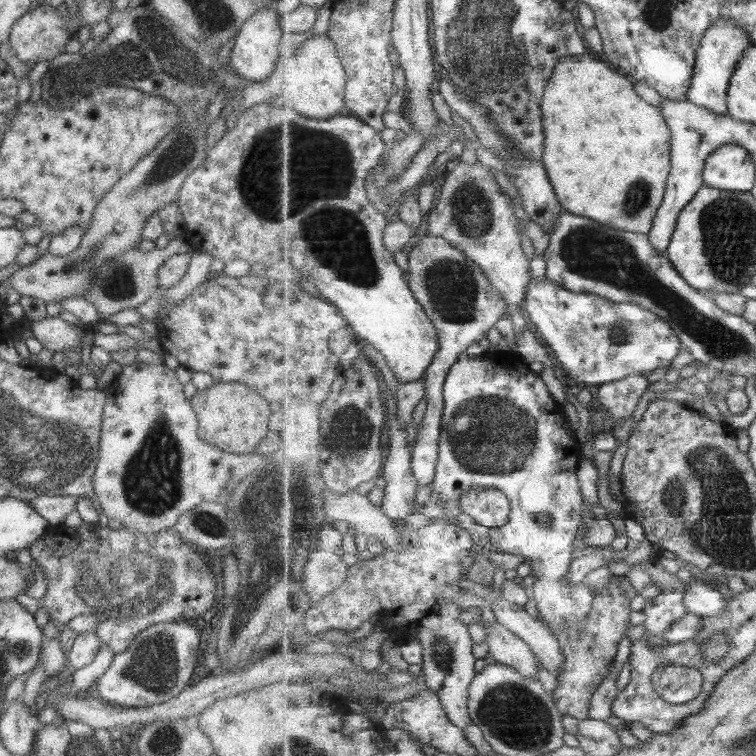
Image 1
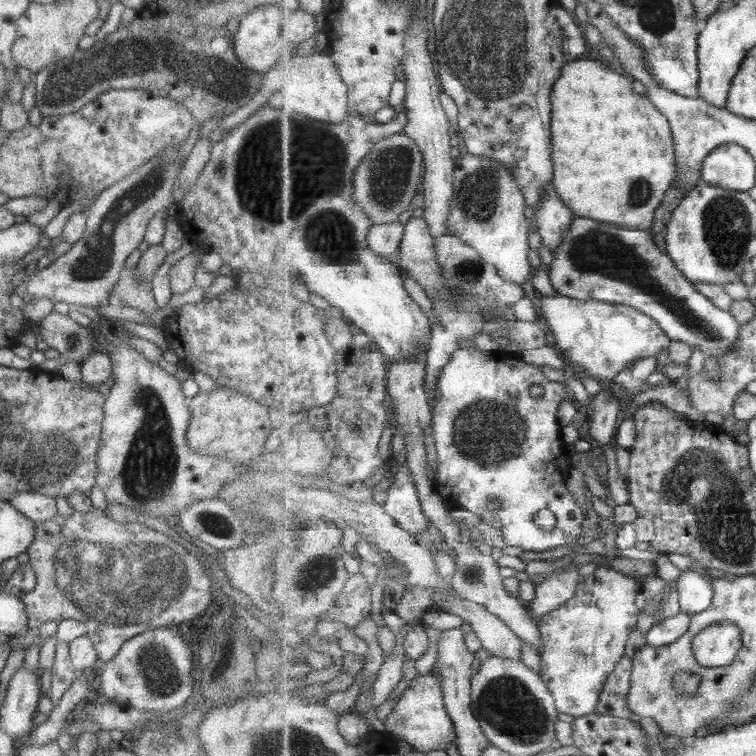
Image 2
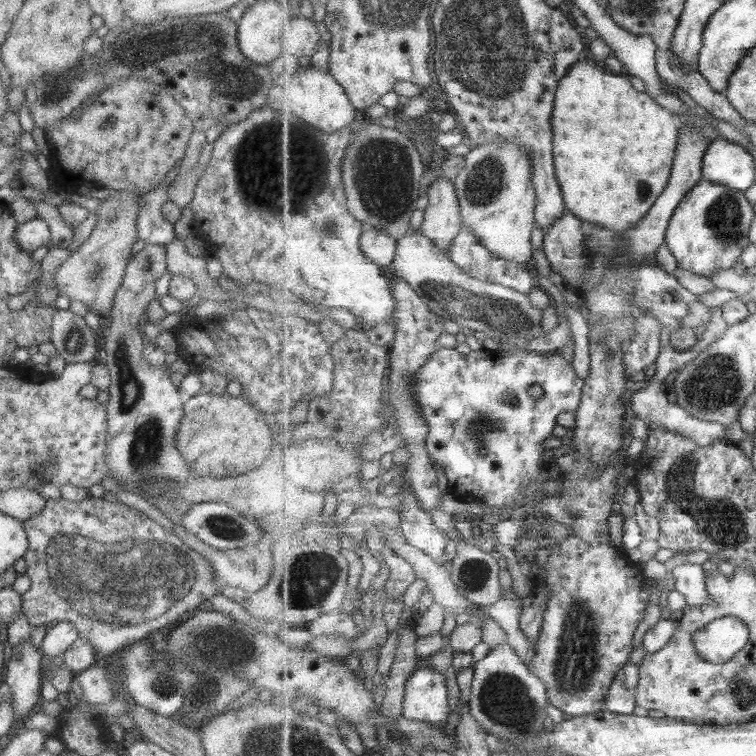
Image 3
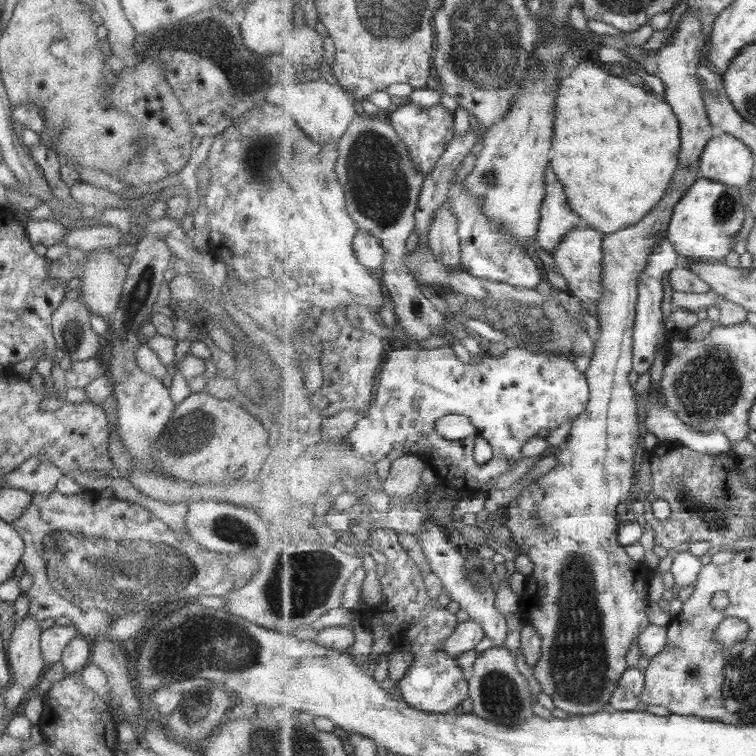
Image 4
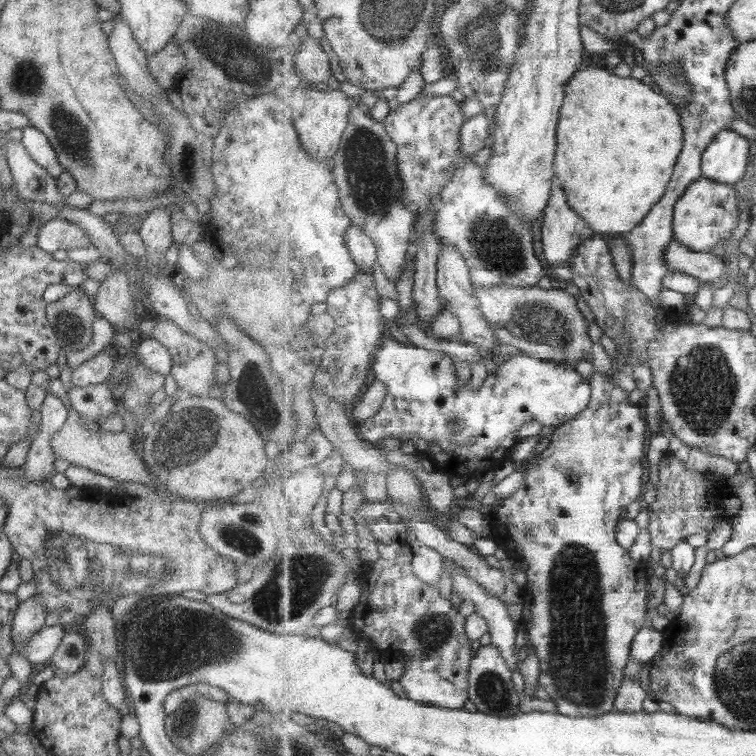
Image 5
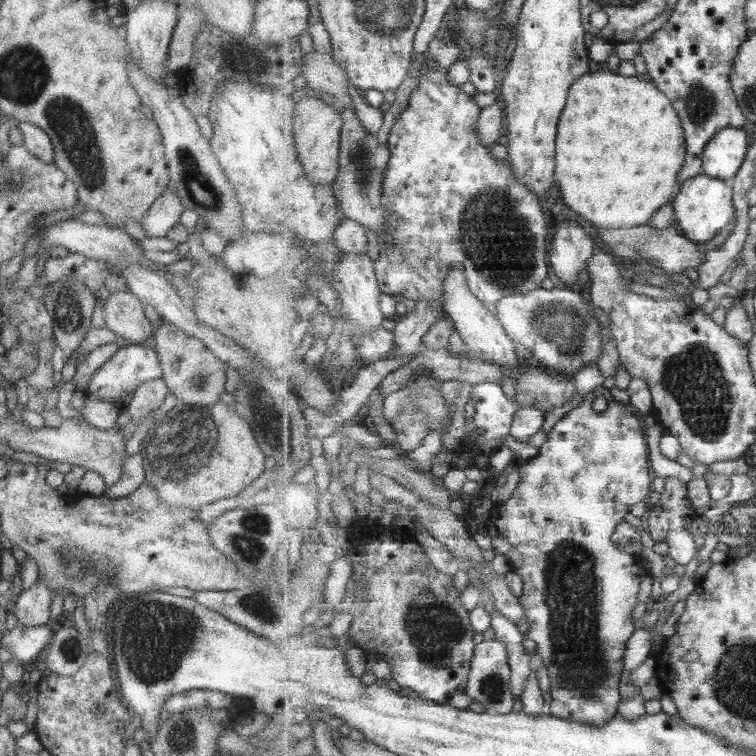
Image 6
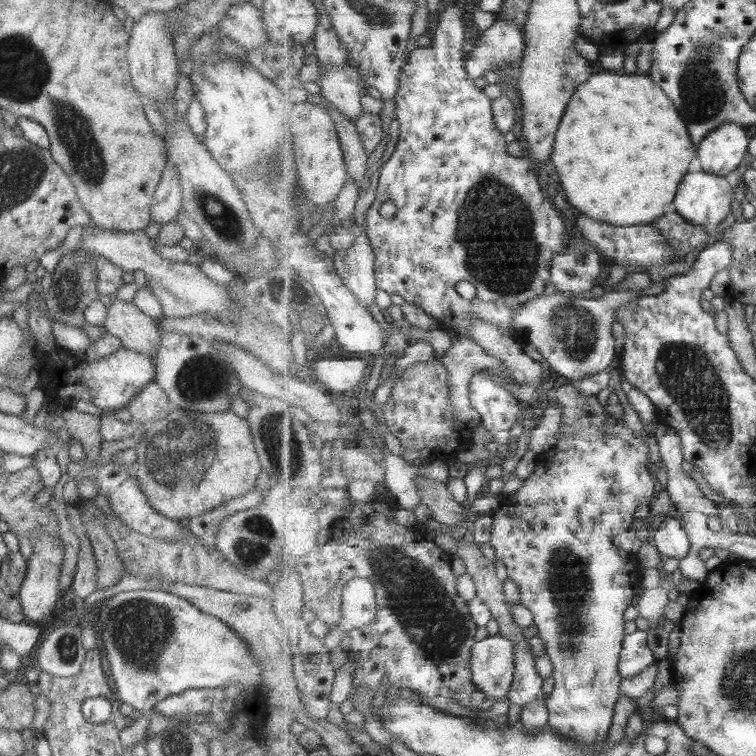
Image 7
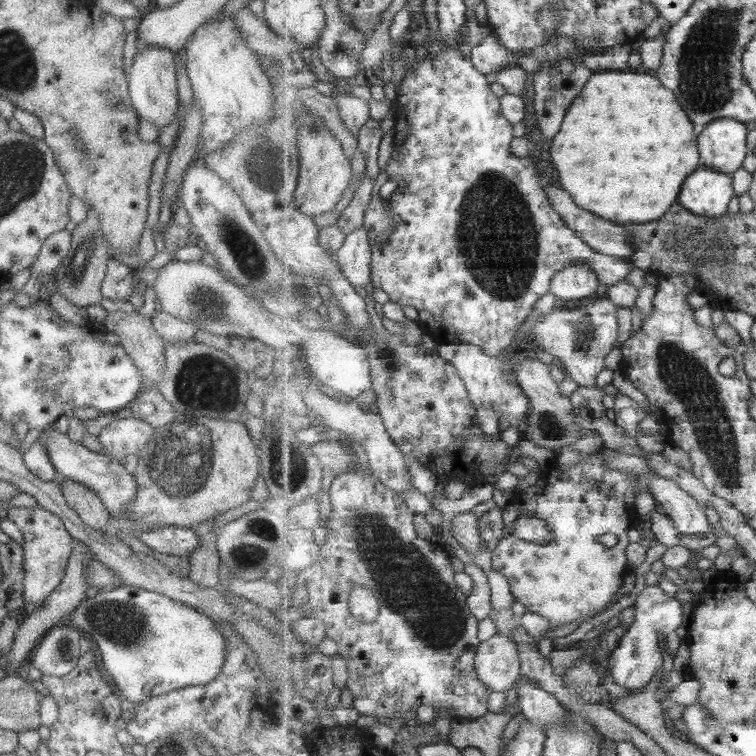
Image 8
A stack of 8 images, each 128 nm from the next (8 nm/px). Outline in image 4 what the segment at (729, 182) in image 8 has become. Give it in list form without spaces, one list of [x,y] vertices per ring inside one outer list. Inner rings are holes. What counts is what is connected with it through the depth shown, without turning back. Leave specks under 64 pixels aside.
[[[700,176],[673,207],[668,237],[680,256],[698,261],[721,261],[733,250],[733,237],[743,228],[747,211],[741,202],[739,187]]]

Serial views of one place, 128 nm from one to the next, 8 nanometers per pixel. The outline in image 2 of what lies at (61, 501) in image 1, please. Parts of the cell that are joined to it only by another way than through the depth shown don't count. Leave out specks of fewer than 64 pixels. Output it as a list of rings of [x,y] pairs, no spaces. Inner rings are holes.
[[[24,492],[15,493],[4,500],[17,512],[34,523],[49,520],[56,512],[54,497],[48,497],[39,493]]]

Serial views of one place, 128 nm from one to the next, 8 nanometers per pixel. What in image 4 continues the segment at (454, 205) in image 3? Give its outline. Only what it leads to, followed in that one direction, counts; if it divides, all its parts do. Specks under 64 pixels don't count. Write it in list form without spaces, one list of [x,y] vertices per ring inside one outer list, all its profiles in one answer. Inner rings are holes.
[[[452,199],[448,200],[436,214],[429,231],[430,250],[434,259],[448,268],[462,264],[462,240],[458,233],[458,218],[452,213]]]

